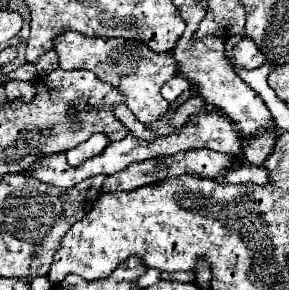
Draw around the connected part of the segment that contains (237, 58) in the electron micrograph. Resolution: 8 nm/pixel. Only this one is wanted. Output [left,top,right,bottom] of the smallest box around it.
[232,37,264,69]

